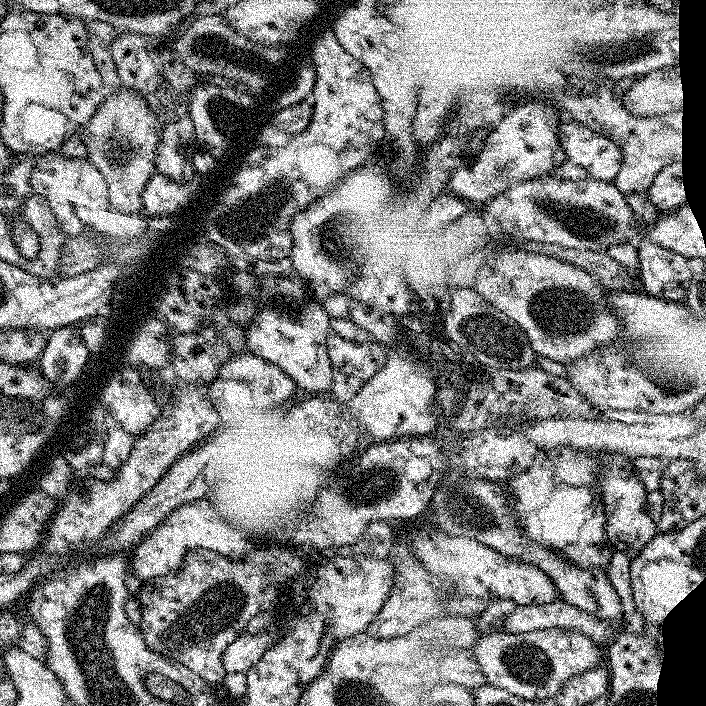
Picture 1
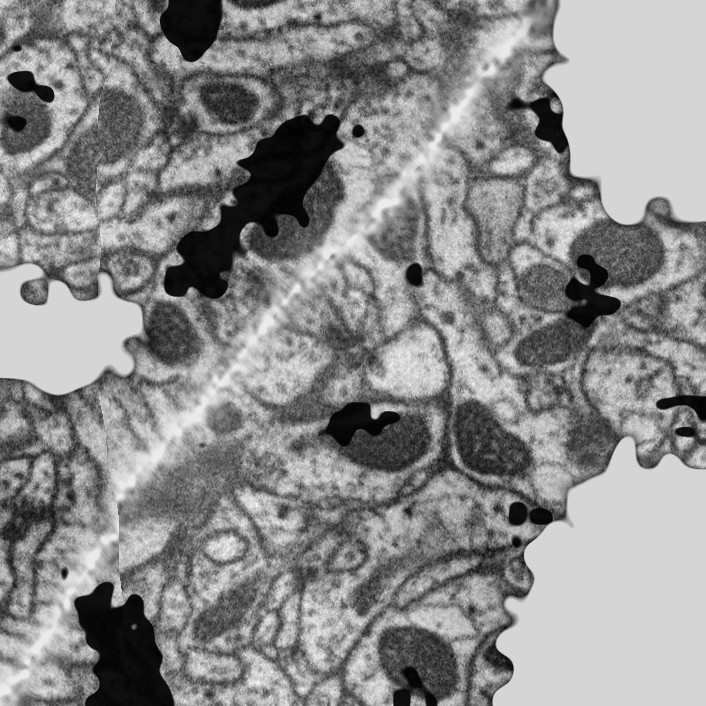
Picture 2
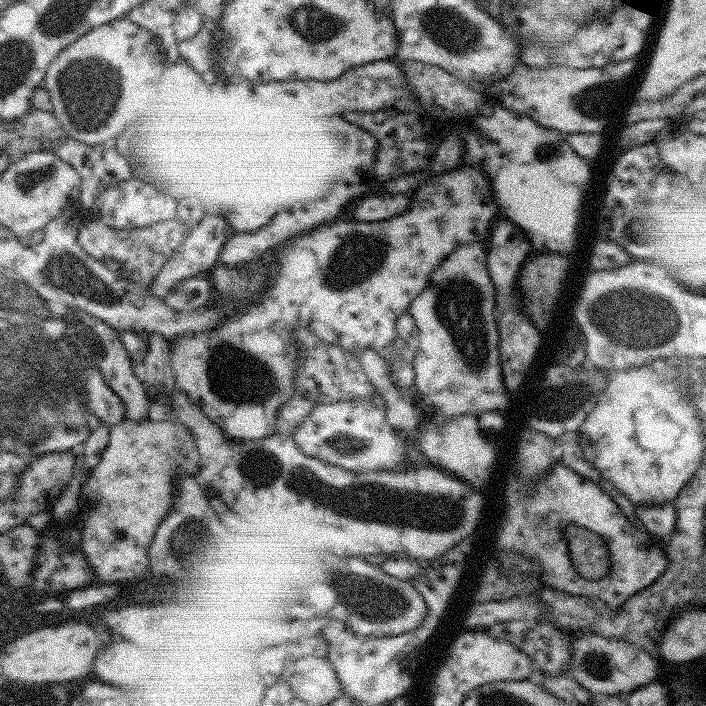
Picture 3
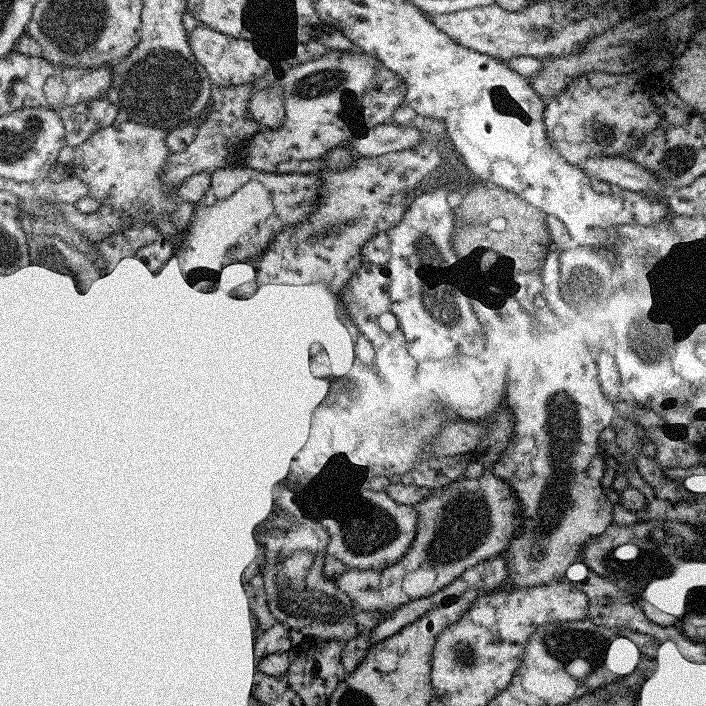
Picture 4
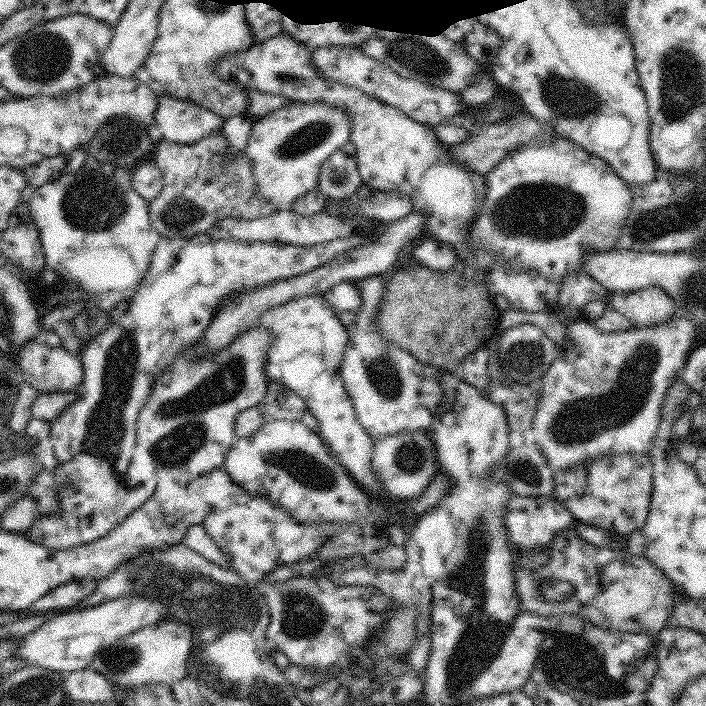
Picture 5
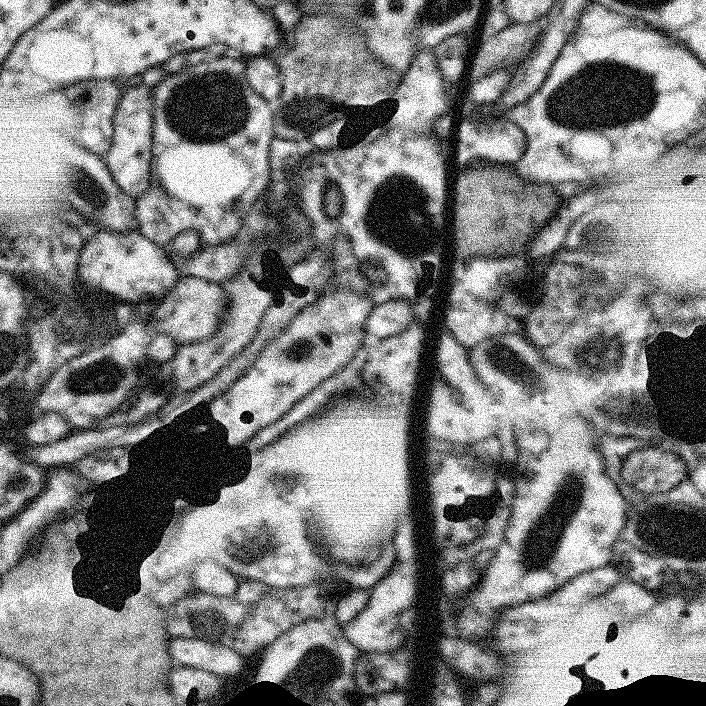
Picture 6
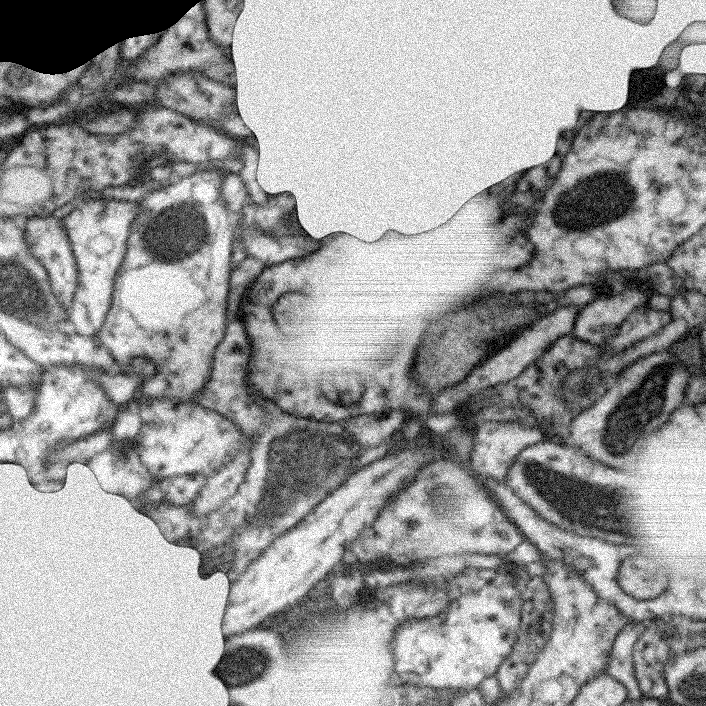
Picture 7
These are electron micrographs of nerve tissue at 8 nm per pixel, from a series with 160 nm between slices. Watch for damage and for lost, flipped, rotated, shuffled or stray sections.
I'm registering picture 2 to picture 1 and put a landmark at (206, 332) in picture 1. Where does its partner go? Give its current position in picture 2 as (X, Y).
(233, 328)

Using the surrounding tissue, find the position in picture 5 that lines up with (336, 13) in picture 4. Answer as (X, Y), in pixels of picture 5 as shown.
(301, 77)

